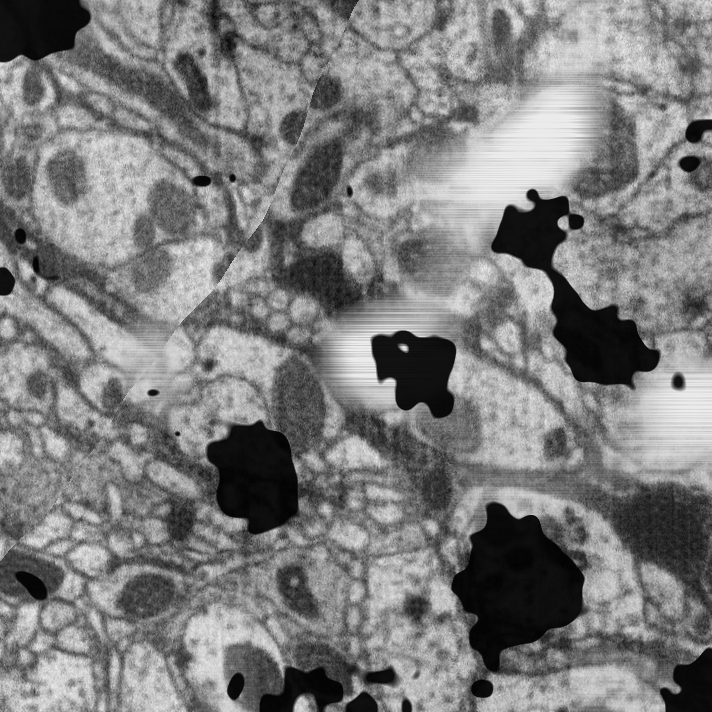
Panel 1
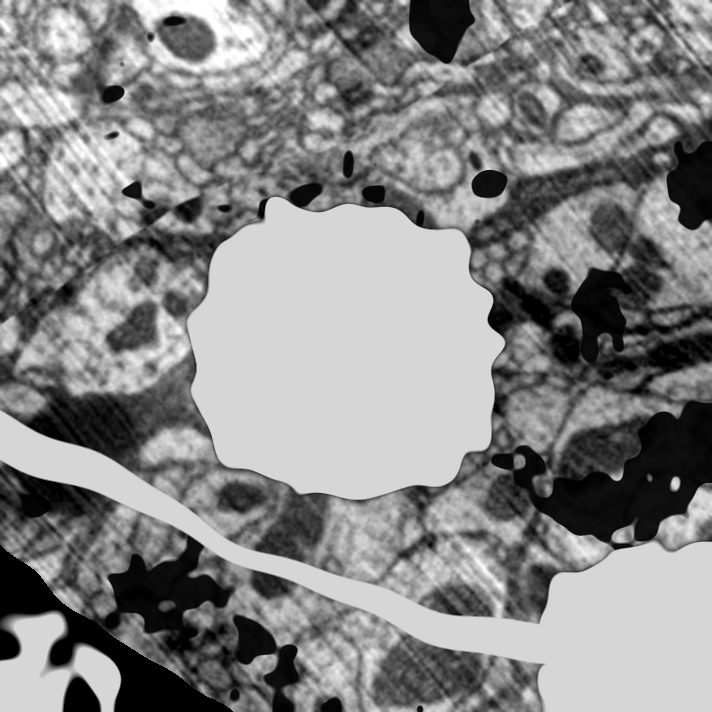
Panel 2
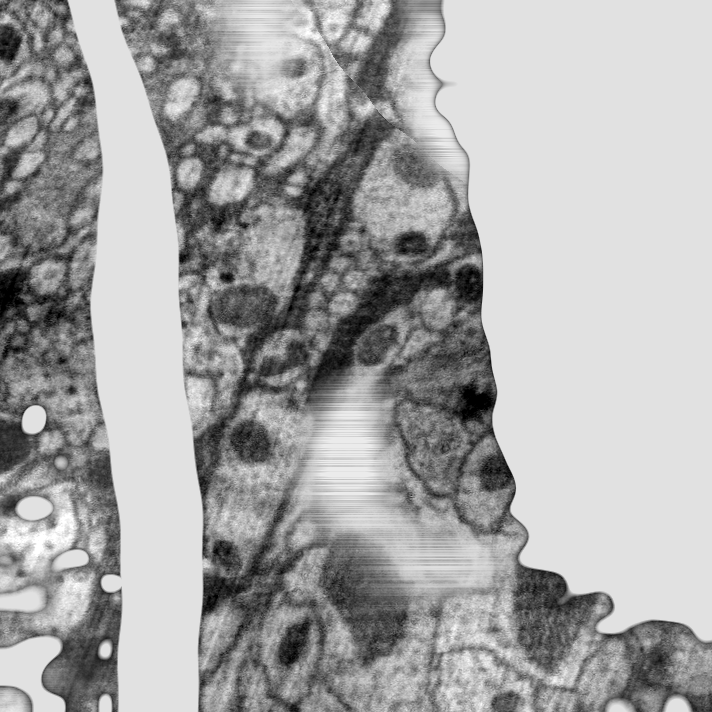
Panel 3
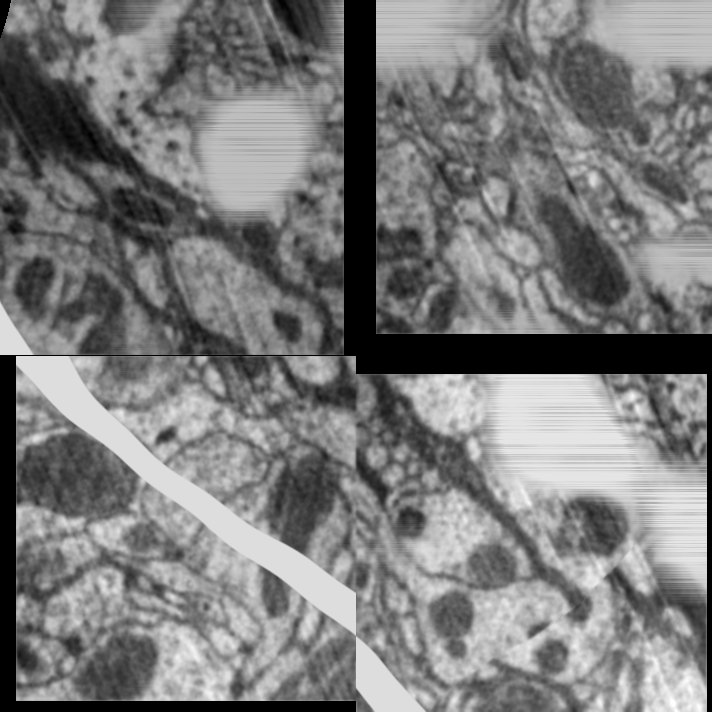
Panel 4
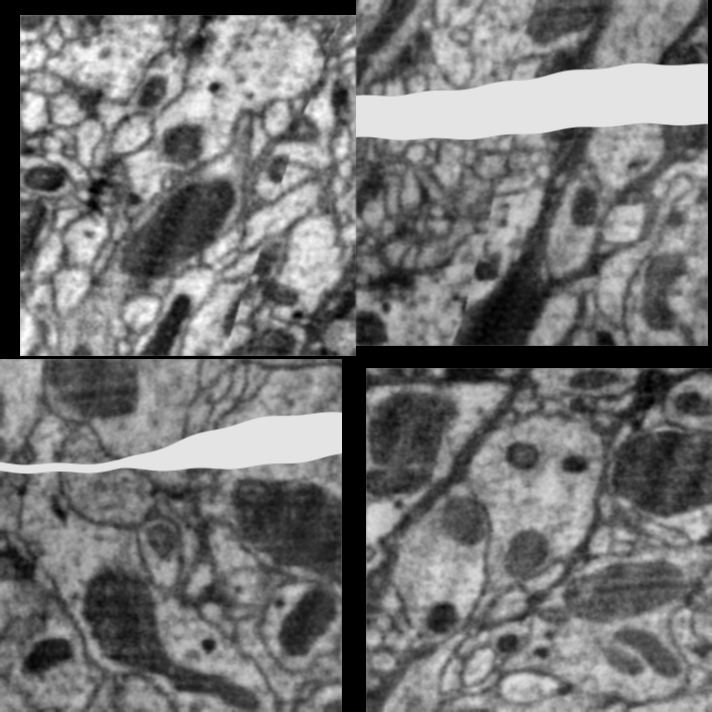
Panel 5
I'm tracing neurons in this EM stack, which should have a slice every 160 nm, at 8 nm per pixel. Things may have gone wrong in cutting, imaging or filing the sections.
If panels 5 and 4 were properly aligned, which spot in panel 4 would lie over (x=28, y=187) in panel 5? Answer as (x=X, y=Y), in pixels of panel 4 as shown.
(x=628, y=109)

